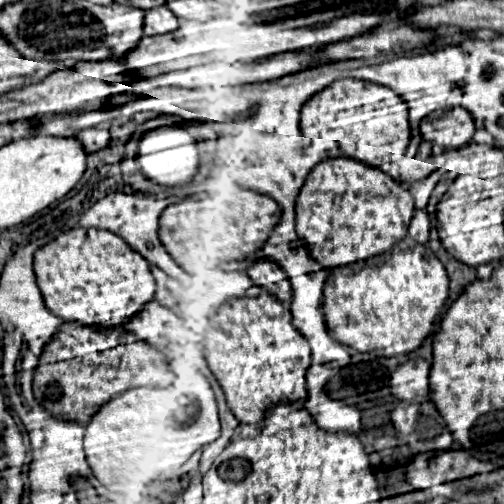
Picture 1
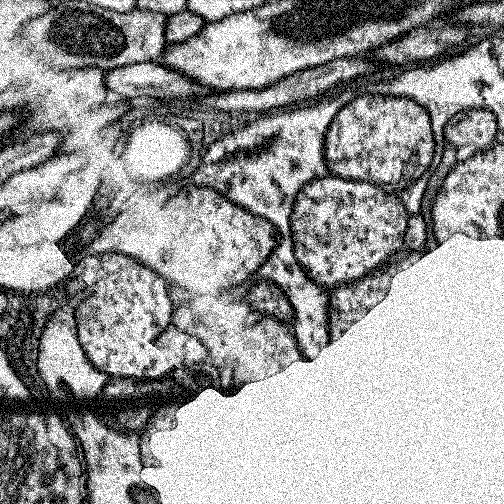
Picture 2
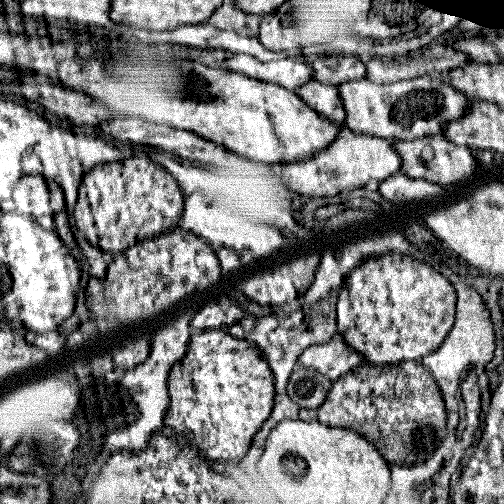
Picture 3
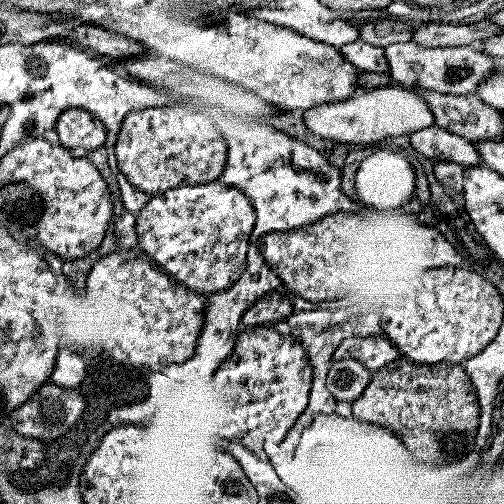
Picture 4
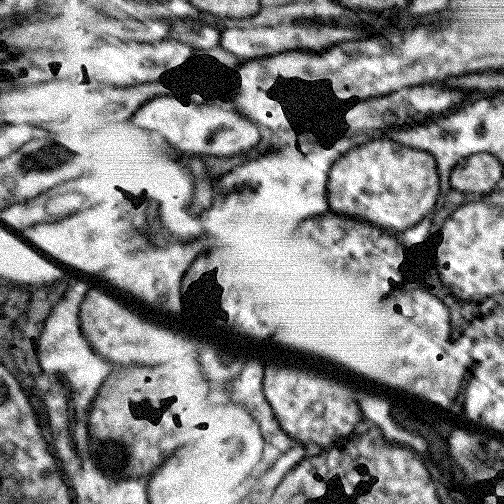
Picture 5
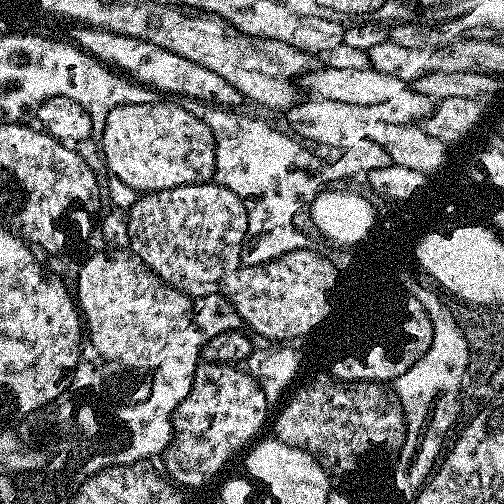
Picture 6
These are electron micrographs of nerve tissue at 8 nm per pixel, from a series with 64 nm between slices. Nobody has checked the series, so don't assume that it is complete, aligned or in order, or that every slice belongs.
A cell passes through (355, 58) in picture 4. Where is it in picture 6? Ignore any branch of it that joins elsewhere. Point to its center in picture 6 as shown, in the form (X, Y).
(342, 57)

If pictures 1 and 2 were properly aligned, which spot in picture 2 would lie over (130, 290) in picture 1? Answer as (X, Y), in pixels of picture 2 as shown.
(148, 316)

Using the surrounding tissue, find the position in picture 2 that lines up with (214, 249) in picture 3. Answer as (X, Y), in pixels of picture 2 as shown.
(296, 194)

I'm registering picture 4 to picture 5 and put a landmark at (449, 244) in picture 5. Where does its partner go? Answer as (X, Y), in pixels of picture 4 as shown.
(97, 203)

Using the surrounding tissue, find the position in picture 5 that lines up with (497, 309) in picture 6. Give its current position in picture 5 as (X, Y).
(18, 283)

